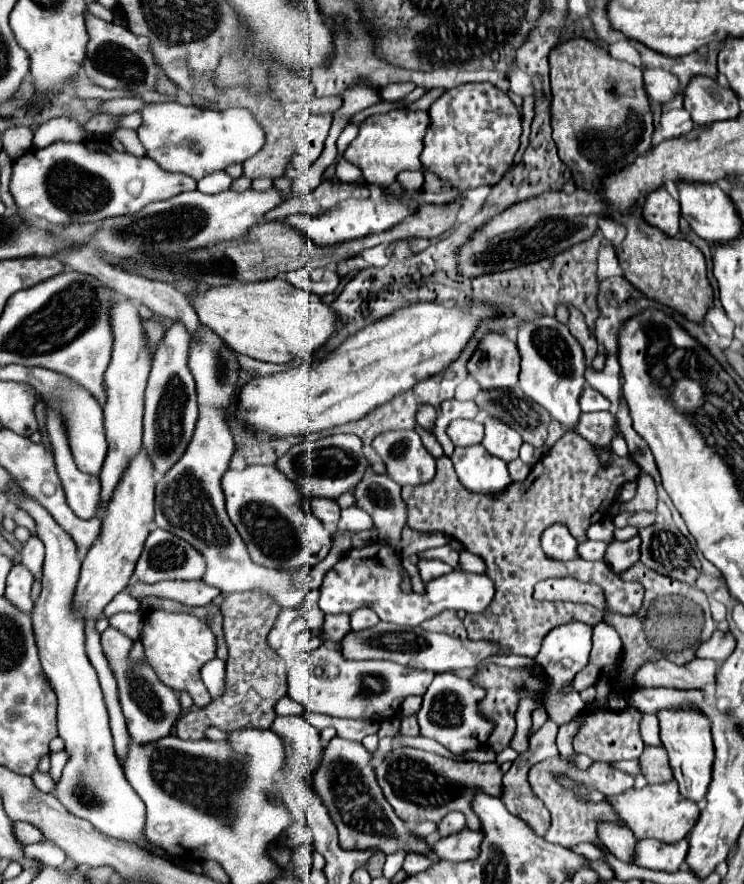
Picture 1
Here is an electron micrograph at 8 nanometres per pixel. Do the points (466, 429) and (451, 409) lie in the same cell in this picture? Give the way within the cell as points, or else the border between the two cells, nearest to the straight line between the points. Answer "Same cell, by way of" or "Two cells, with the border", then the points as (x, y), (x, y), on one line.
Two cells, with the border (456, 447), (454, 446), (454, 443), (452, 442), (452, 440), (450, 440), (450, 437), (447, 434), (448, 426), (454, 420), (457, 419), (474, 419)

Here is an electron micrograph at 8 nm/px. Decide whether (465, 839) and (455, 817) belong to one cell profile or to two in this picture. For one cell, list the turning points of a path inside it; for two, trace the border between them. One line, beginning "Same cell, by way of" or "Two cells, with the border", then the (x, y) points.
Two cells, with the border (436, 836), (451, 836), (454, 835), (456, 832), (460, 832), (460, 830), (463, 830), (467, 827)

